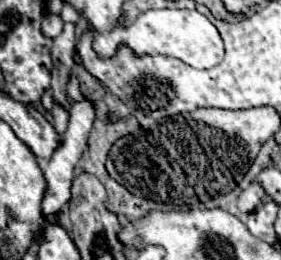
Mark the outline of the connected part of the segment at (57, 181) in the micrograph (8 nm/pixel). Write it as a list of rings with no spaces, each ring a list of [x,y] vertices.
[[[84,100],[84,102],[76,102],[72,106],[72,112],[70,112],[70,124],[68,124],[68,130],[66,134],[62,136],[62,146],[54,152],[52,160],[48,162],[48,166],[44,168],[44,176],[48,180],[48,190],[46,190],[46,196],[44,196],[44,216],[50,218],[54,222],[54,216],[52,214],[58,214],[62,210],[62,206],[70,200],[70,184],[72,184],[72,178],[74,178],[74,170],[76,170],[76,164],[80,160],[80,156],[84,154],[86,150],[86,140],[88,140],[88,132],[92,128],[92,122],[94,122],[94,108],[92,108],[92,102],[90,100]]]

